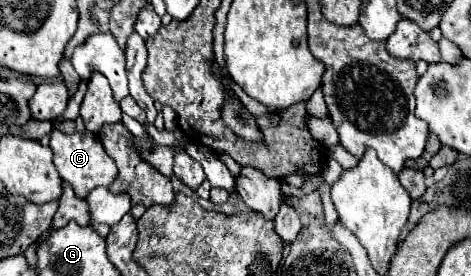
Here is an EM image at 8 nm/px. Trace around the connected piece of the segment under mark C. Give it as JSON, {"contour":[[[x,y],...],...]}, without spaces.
{"contour":[[[52,130],[50,148],[54,152],[54,164],[58,168],[58,174],[66,182],[70,182],[70,186],[74,188],[78,198],[86,198],[90,194],[90,190],[94,190],[98,186],[110,186],[118,174],[116,162],[106,154],[104,146],[100,144],[98,134],[92,134],[92,132],[64,134],[64,132]]]}

